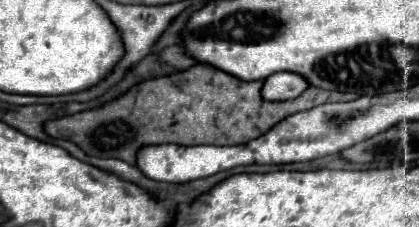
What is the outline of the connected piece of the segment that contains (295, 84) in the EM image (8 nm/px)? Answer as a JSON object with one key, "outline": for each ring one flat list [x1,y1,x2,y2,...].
{"outline":[[276,73,266,77,262,87,262,97,266,101,286,101,292,97,298,97,304,89,308,89,308,83,302,77,296,77,294,73]]}

